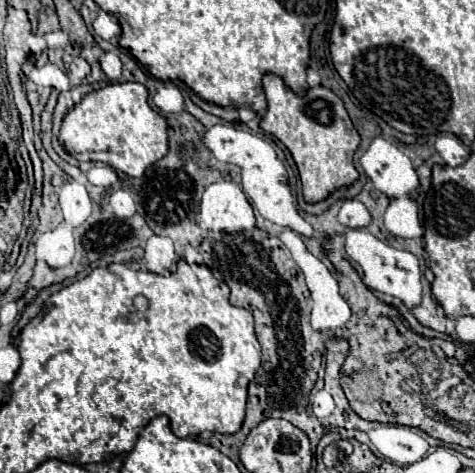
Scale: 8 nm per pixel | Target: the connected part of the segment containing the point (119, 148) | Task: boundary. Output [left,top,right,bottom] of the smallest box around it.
[59,82,167,178]

